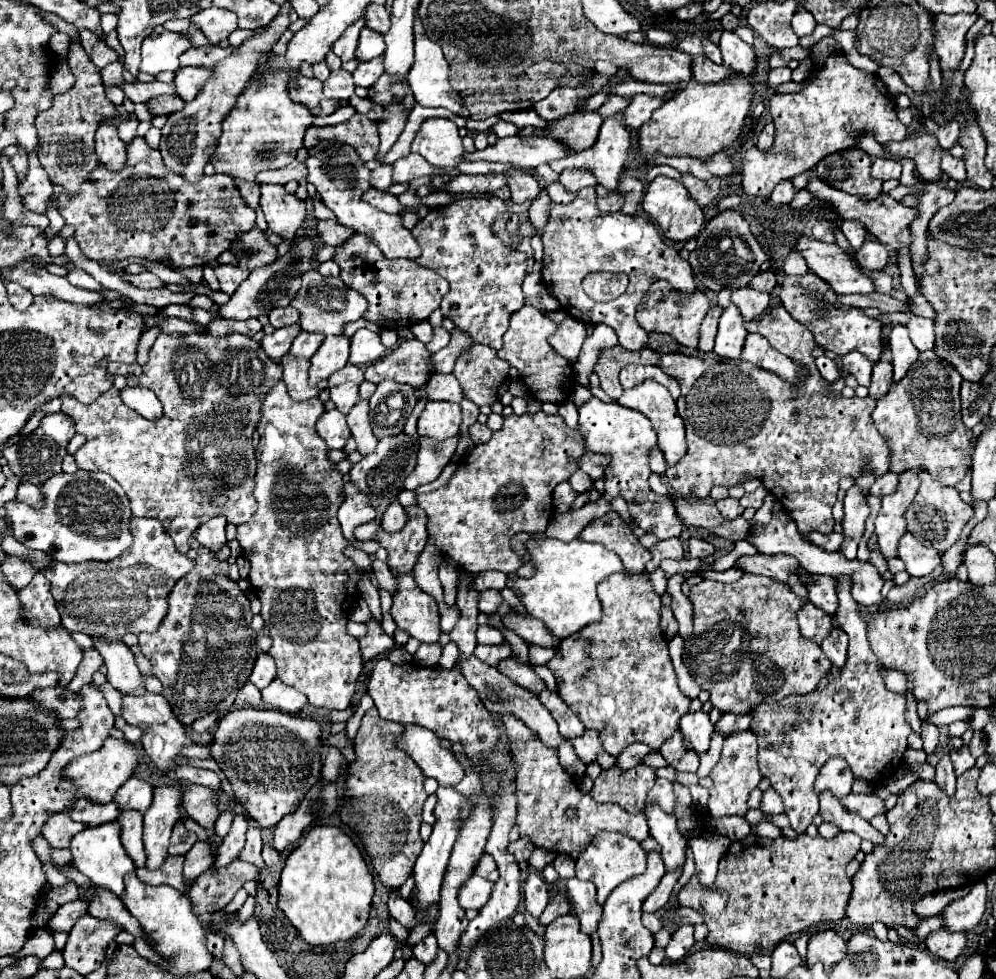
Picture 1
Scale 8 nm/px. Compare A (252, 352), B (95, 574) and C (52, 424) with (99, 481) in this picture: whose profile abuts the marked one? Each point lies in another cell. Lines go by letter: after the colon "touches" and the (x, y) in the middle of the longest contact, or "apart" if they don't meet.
A: touches (116, 482)
B: touches (103, 561)
C: touches (50, 477)

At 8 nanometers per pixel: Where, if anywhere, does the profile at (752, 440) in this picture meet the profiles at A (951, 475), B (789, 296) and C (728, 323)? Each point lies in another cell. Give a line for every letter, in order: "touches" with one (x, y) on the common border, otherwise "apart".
A: touches (881, 435)
B: touches (798, 322)
C: touches (729, 358)

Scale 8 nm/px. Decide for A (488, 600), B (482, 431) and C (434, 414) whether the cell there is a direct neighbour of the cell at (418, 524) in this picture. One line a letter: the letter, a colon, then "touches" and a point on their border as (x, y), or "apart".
A: apart
B: apart
C: apart

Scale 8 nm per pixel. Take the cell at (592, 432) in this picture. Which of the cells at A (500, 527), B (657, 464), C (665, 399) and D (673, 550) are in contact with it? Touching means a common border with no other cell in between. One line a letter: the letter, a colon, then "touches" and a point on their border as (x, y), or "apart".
A: touches (583, 437)
B: touches (648, 458)
C: touches (644, 416)
D: touches (670, 538)

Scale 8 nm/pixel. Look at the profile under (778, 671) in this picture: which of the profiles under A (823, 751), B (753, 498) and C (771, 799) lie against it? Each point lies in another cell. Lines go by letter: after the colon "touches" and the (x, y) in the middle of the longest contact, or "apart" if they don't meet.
A: touches (781, 698)
B: apart
C: apart

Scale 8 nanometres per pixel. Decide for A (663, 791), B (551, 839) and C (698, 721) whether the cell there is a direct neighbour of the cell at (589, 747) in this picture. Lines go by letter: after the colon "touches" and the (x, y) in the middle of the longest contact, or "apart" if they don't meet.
A: apart
B: apart
C: apart

